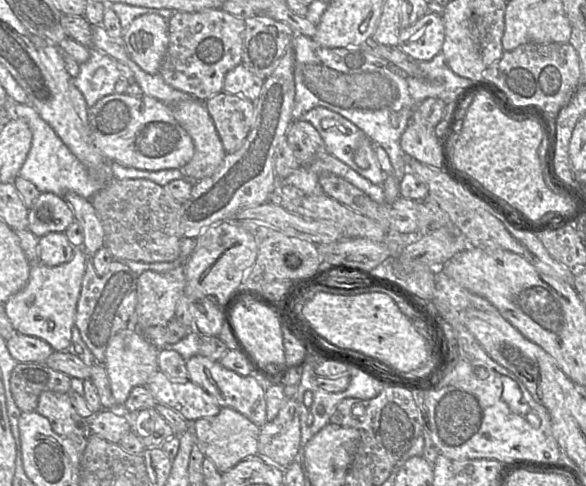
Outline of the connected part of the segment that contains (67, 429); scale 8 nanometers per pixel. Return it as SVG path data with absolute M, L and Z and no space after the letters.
M44 391L39 395L35 412L46 417L52 430L70 439L82 454L93 434L90 423L71 404L69 394Z

